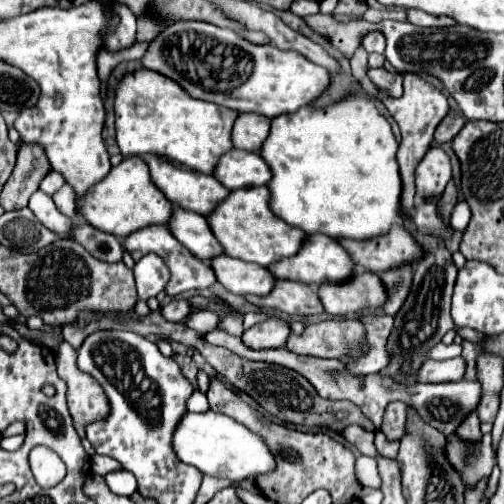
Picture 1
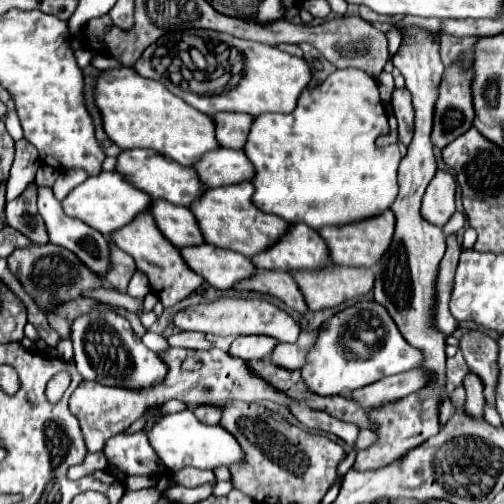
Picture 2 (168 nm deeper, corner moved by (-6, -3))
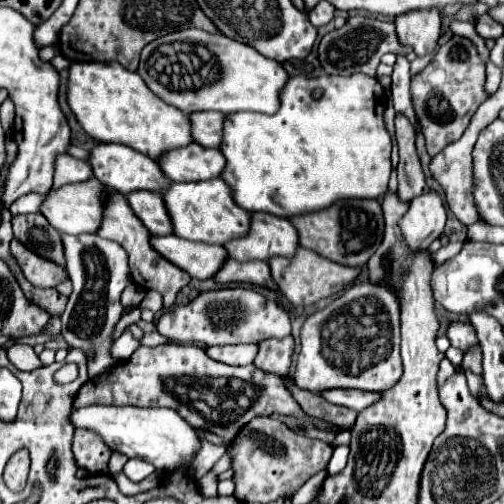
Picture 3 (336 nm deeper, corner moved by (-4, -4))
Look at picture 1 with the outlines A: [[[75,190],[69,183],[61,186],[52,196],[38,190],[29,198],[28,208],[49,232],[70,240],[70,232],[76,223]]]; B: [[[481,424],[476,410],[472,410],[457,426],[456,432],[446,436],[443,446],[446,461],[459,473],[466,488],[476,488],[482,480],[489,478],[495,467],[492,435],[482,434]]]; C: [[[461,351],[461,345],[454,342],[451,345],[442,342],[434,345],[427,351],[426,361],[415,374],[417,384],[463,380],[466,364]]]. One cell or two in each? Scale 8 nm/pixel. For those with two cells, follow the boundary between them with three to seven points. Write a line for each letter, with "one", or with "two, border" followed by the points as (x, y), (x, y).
A: two, border (52, 196), (54, 204), (75, 221)
B: two, border (455, 432), (468, 440), (477, 440), (482, 434)
C: two, border (460, 356), (440, 360), (426, 360)

